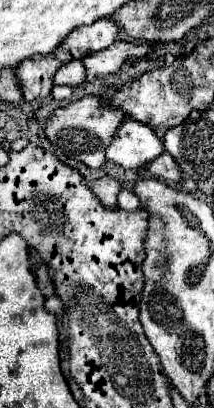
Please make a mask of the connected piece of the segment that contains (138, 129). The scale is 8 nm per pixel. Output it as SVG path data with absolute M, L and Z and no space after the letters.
M125 120L113 134L105 158L123 168L141 168L163 152L163 142L155 130L135 120Z

